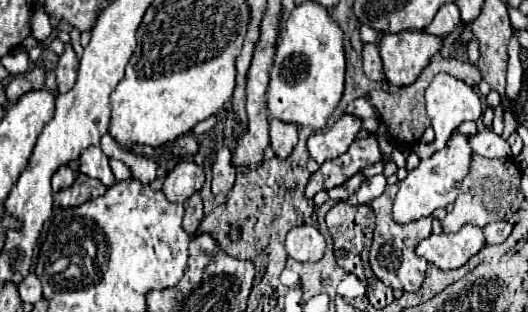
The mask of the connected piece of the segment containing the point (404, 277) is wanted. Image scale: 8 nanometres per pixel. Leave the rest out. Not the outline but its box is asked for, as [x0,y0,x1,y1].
[370,185,432,291]

